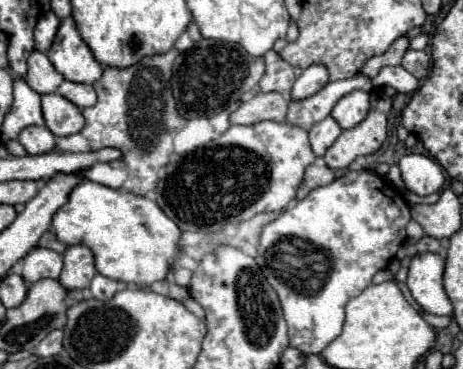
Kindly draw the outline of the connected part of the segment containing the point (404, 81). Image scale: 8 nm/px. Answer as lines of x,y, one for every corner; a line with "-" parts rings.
385,66
375,78
371,78
373,88
393,86
401,94
411,94
417,90
419,82
413,74
409,74
403,66

